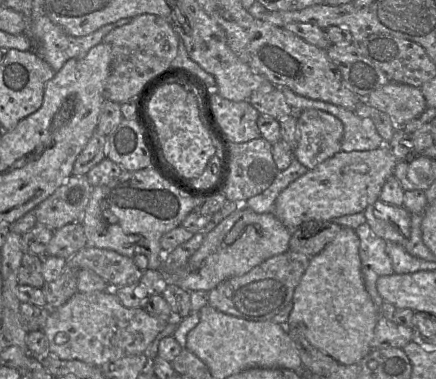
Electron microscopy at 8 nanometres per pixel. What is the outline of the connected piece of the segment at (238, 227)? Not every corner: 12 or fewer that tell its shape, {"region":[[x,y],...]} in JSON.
{"region":[[245,205],[205,235],[186,273],[209,292],[289,250],[273,212]]}

